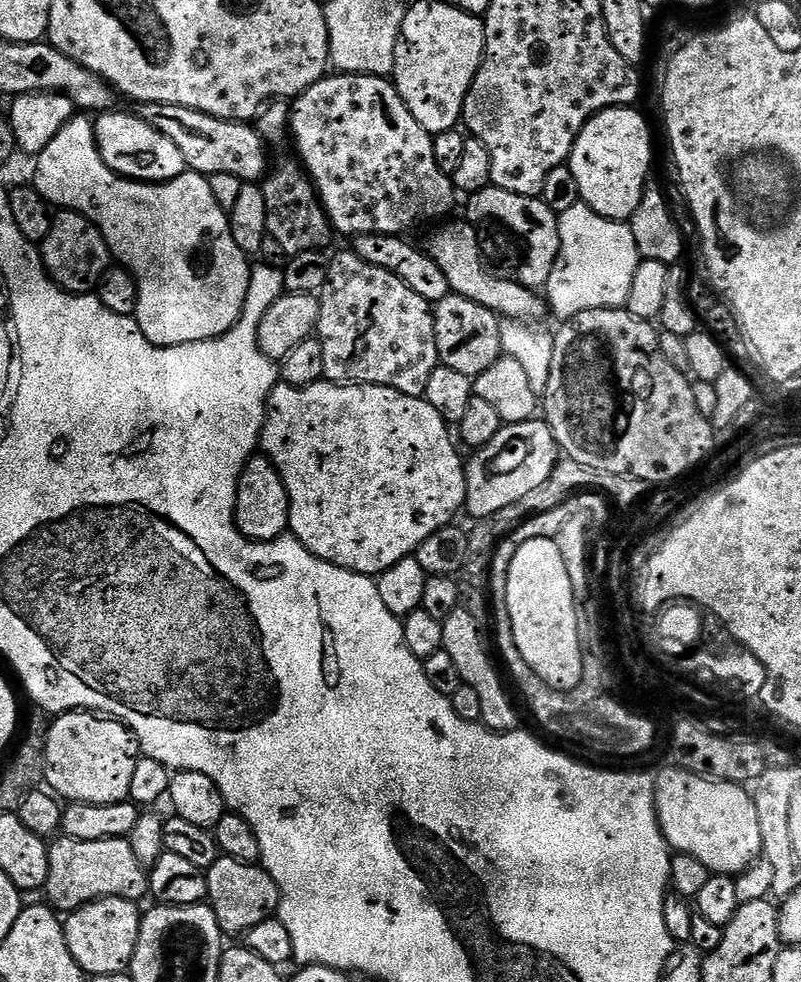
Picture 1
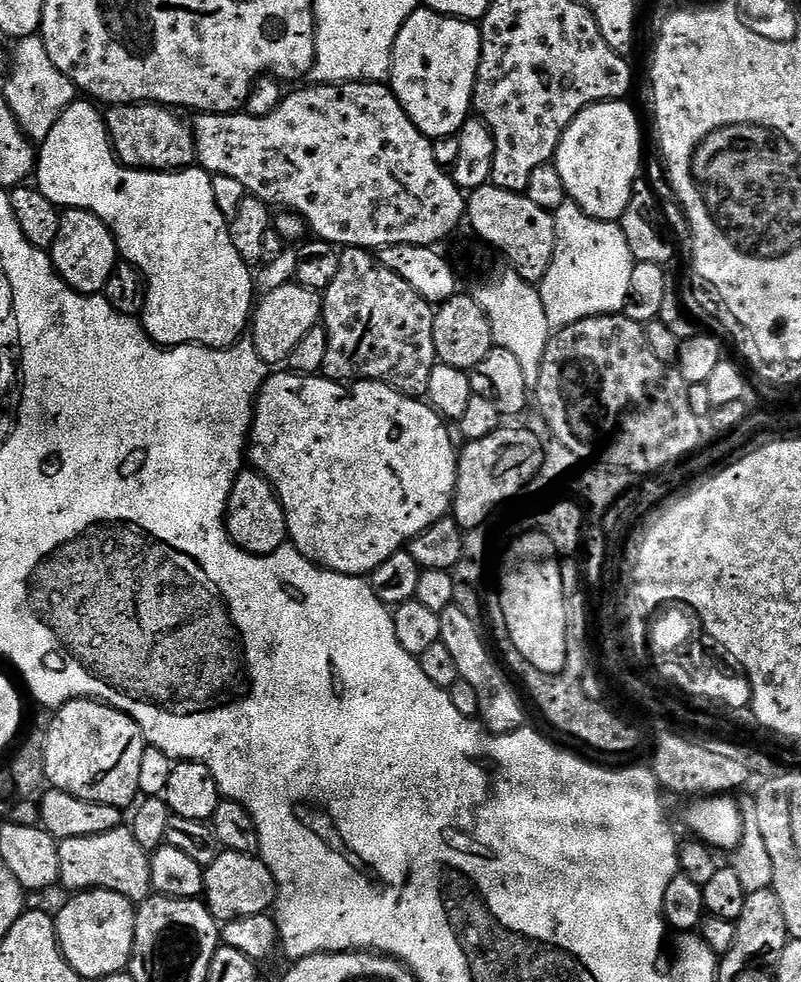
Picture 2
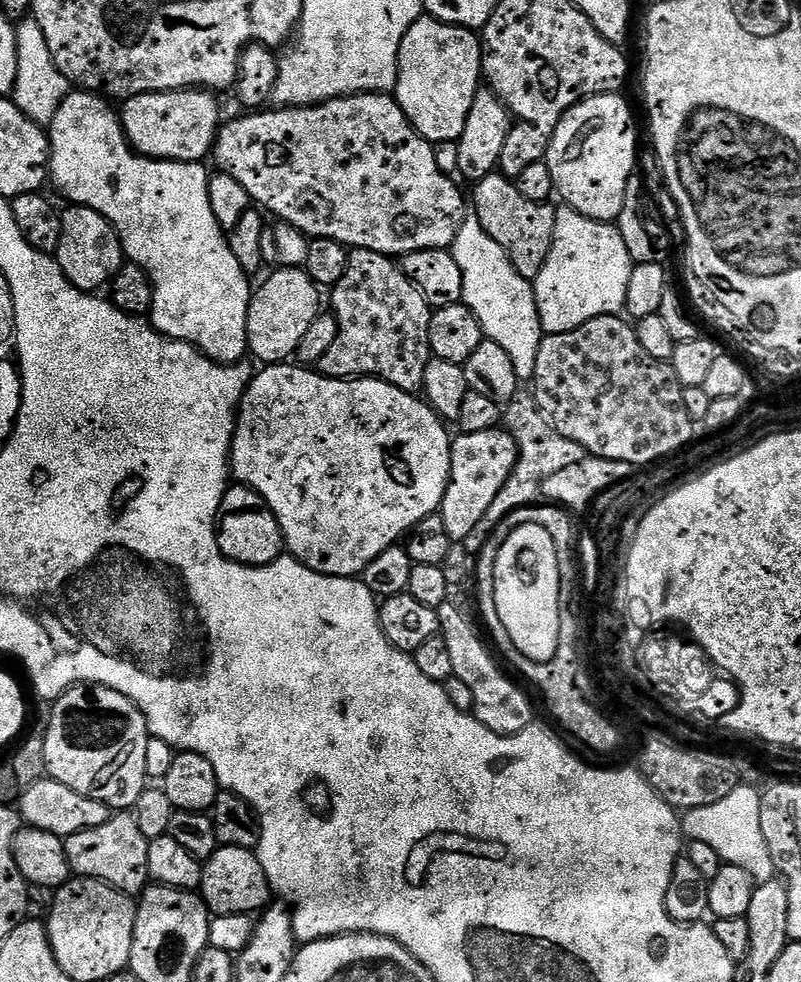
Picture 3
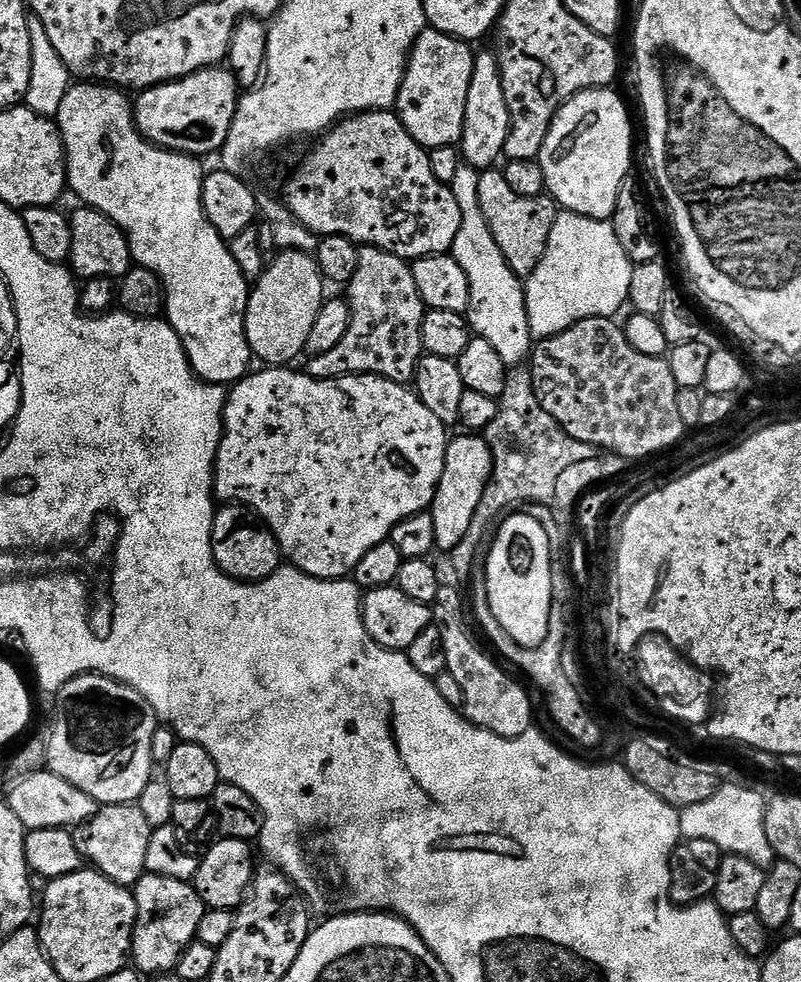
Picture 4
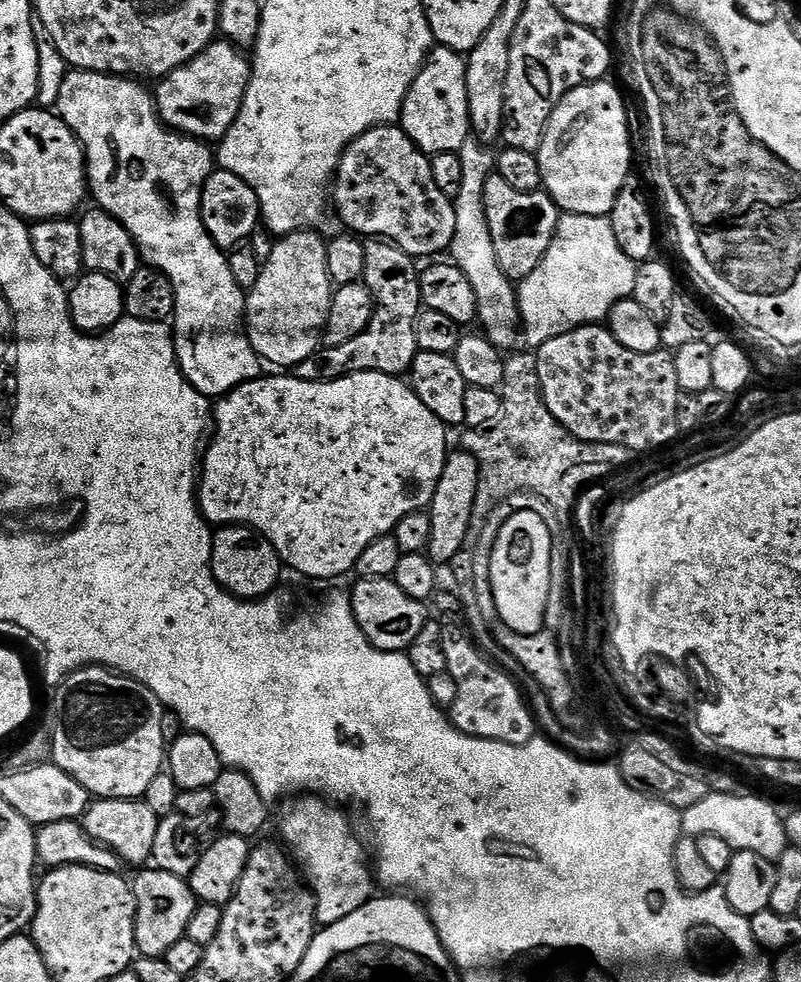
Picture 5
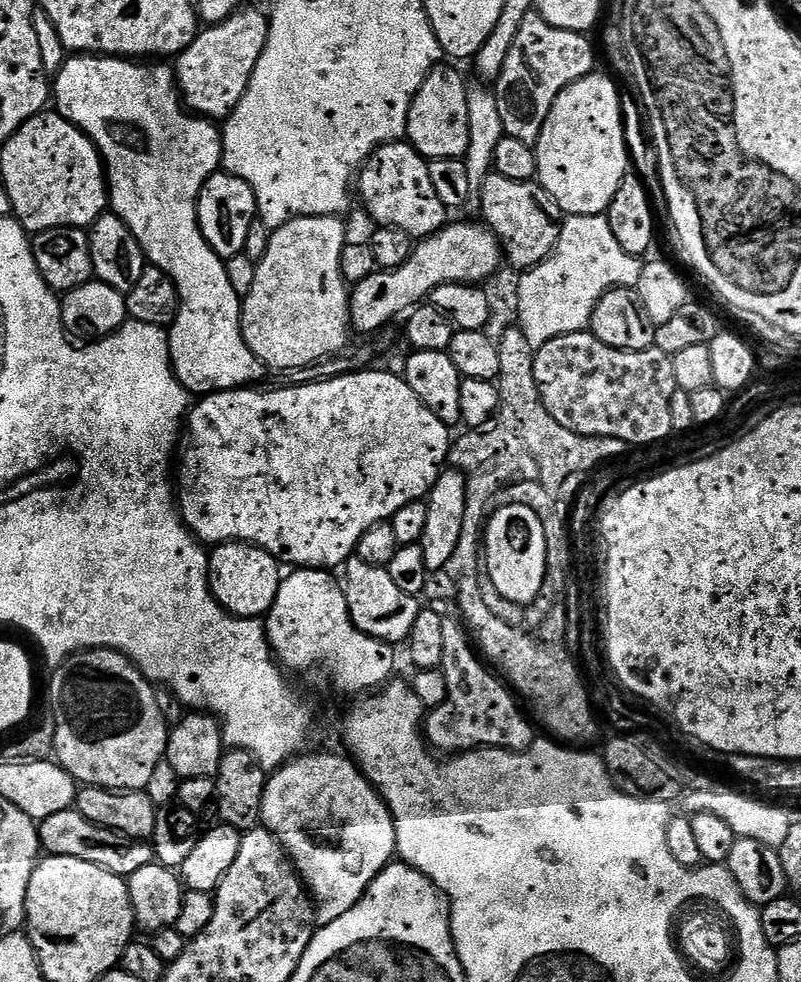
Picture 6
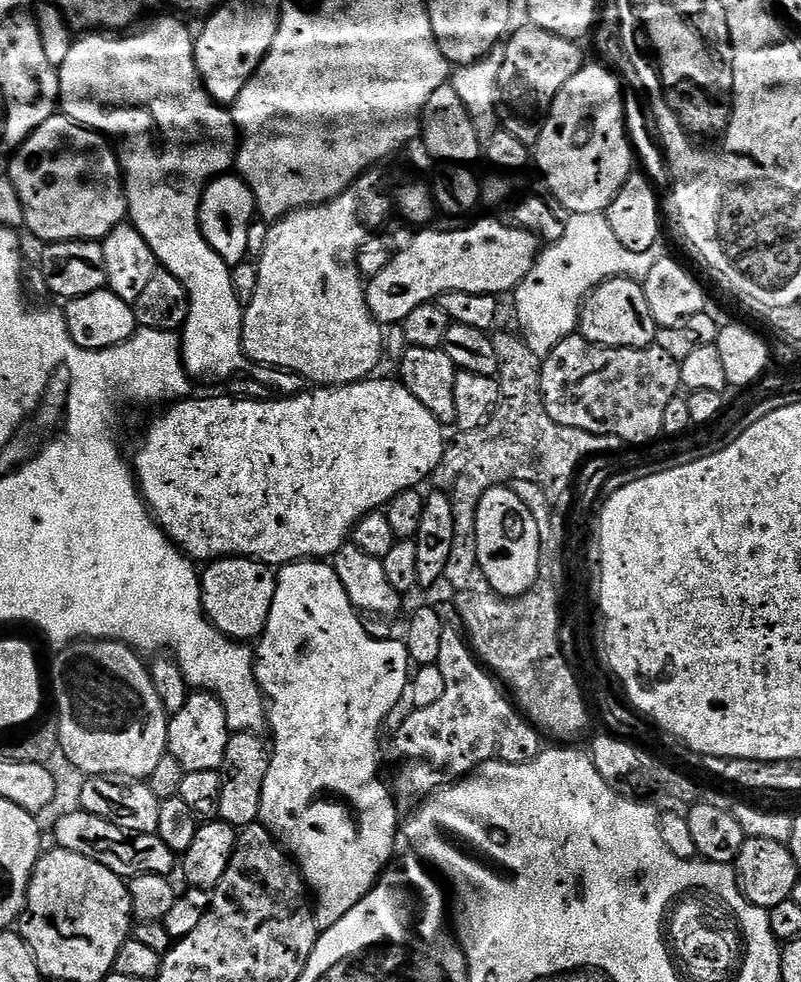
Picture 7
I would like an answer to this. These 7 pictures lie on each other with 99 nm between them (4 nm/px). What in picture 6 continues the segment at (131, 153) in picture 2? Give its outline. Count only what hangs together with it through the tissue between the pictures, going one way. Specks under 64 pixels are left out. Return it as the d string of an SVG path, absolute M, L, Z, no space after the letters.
M245 6L235 12L226 22L205 27L196 33L194 42L174 60L176 83L181 97L195 115L205 117L213 122L223 122L242 102L254 66L262 58L266 46L270 20L256 8Z

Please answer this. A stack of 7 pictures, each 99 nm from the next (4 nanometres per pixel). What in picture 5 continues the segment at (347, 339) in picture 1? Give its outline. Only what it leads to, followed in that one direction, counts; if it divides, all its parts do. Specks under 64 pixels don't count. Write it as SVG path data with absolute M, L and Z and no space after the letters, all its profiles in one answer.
M368 238L364 240L366 270L362 283L370 290L376 309L372 311L370 324L358 338L342 342L342 346L321 347L310 358L297 364L294 374L300 380L337 380L359 372L381 372L387 376L403 377L411 373L412 363L418 351L416 319L422 311L420 303L420 273L417 261L406 250L388 240Z

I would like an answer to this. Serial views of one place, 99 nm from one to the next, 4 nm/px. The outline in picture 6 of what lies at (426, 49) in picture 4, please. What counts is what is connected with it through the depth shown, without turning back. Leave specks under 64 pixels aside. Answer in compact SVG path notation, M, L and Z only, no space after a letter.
M433 68L422 82L418 94L412 97L408 115L407 143L411 144L425 160L438 158L463 158L470 146L470 114L468 113L469 85L456 68Z

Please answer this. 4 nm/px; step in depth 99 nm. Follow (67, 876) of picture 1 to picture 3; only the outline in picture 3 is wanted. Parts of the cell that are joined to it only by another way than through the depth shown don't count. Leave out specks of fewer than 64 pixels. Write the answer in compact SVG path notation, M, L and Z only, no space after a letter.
M113 814L102 826L94 826L94 830L82 830L78 834L64 840L66 858L73 873L77 877L100 880L109 884L119 892L127 892L136 898L149 887L148 845L150 841L142 830L138 830L138 822L132 814Z

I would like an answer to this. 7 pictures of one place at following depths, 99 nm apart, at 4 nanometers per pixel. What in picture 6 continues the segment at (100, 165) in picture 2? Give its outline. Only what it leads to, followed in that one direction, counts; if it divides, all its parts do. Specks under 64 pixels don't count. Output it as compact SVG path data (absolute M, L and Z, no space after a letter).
M73 55L55 73L54 108L94 142L104 159L111 211L130 226L147 263L162 269L176 283L180 309L178 318L167 329L172 369L189 394L203 398L214 392L255 385L256 379L263 378L266 366L246 346L240 325L242 297L230 286L226 263L206 242L196 213L196 199L202 186L224 159L221 129L213 121L189 111L176 83L175 71L164 64L167 63L136 63L119 56Z

